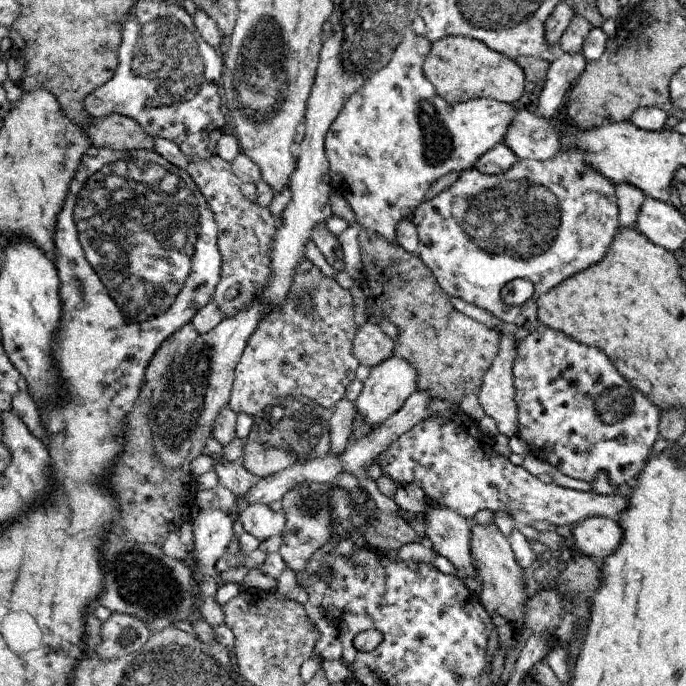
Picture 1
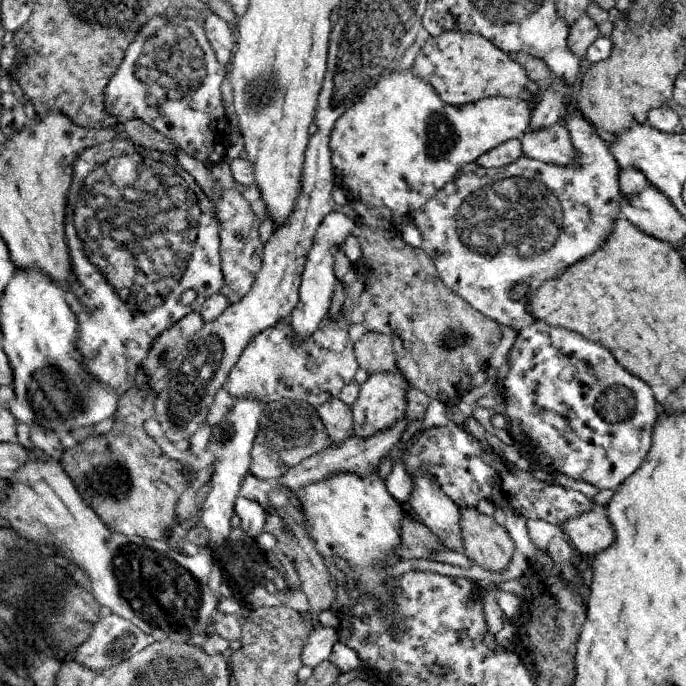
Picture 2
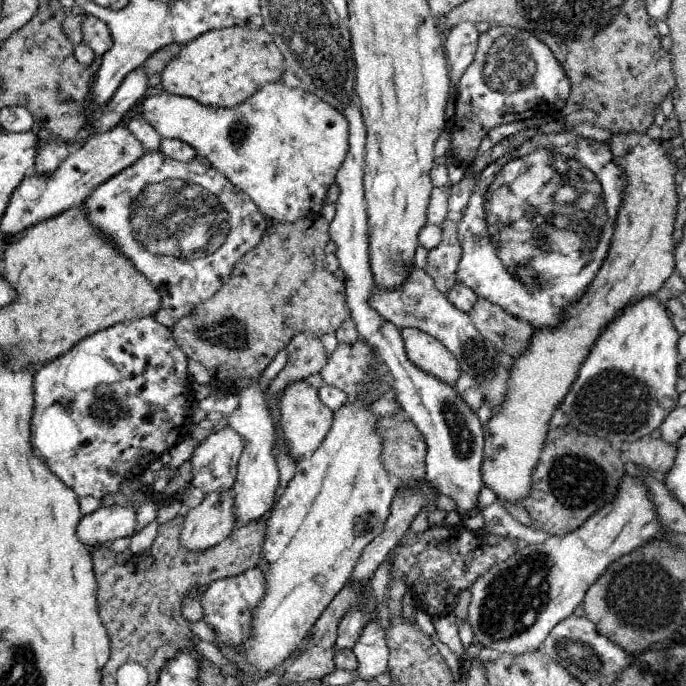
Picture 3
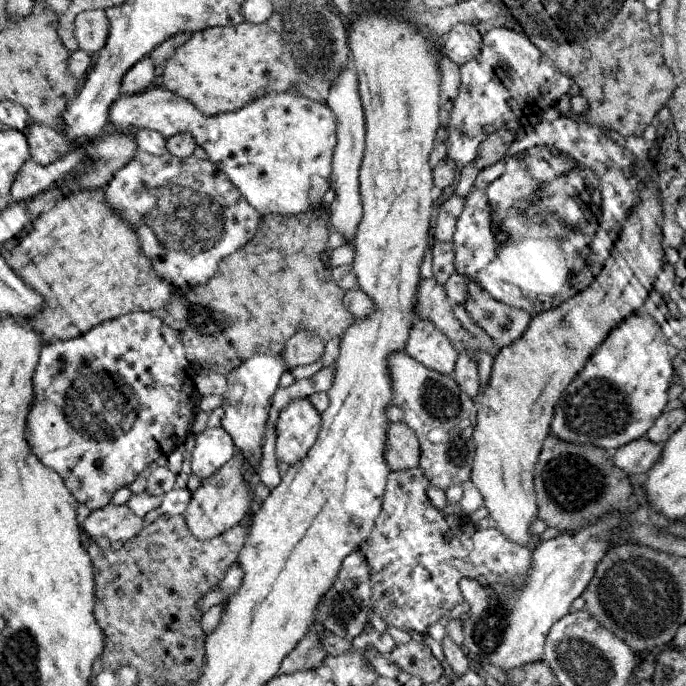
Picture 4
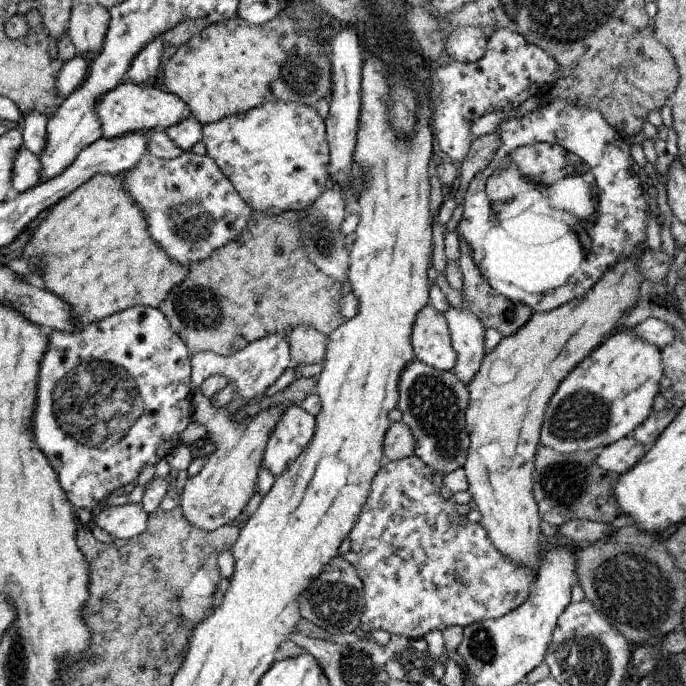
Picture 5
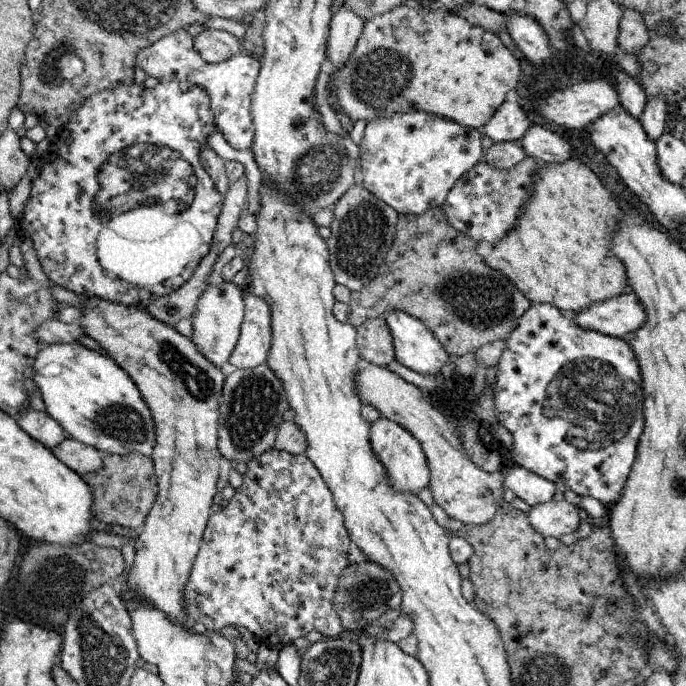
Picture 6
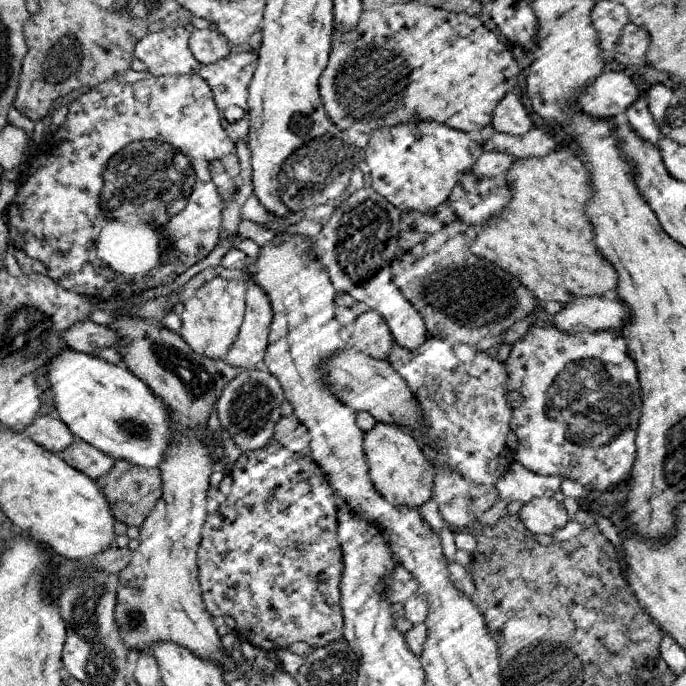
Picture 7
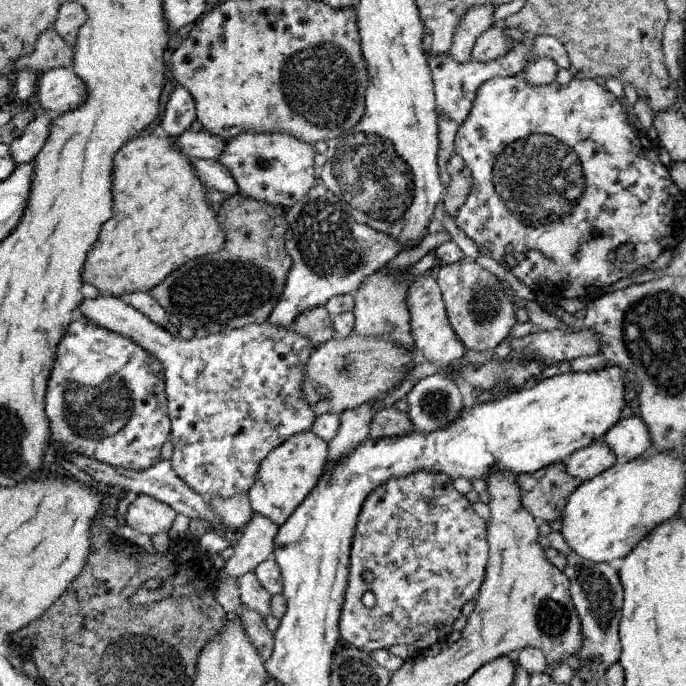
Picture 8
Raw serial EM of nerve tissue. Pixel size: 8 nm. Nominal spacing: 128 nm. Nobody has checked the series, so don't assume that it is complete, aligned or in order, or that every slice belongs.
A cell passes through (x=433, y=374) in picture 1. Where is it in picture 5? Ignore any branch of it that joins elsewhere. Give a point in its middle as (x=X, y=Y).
(x=263, y=283)

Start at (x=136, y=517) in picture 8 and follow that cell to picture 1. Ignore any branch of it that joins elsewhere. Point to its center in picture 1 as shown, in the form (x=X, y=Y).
(x=596, y=537)

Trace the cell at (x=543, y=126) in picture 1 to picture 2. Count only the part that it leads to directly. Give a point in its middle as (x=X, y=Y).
(x=553, y=145)

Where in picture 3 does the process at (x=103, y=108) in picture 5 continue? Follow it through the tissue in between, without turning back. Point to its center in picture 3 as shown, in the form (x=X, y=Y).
(x=283, y=147)

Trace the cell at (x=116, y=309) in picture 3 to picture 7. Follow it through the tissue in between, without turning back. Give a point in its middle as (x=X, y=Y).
(x=540, y=238)

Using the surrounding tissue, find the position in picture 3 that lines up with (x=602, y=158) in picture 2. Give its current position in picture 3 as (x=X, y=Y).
(x=83, y=158)

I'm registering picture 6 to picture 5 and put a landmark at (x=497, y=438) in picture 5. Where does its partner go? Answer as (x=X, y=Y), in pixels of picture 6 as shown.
(x=188, y=438)

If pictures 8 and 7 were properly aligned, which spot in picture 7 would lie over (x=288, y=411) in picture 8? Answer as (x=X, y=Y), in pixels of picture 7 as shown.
(x=397, y=411)

